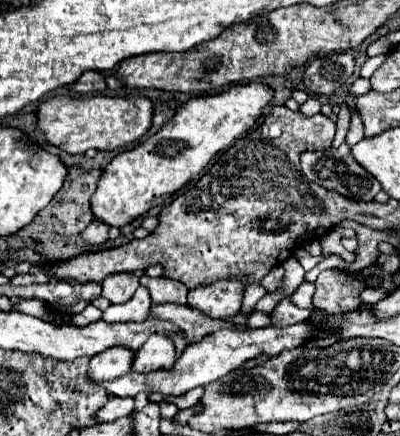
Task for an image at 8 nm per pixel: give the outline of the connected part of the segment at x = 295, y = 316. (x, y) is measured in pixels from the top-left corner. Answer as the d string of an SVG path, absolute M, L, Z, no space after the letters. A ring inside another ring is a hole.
M283 299L271 313L271 325L275 327L287 327L287 325L295 325L301 323L305 319L309 319L311 311L307 309L299 309L295 307L289 299Z

